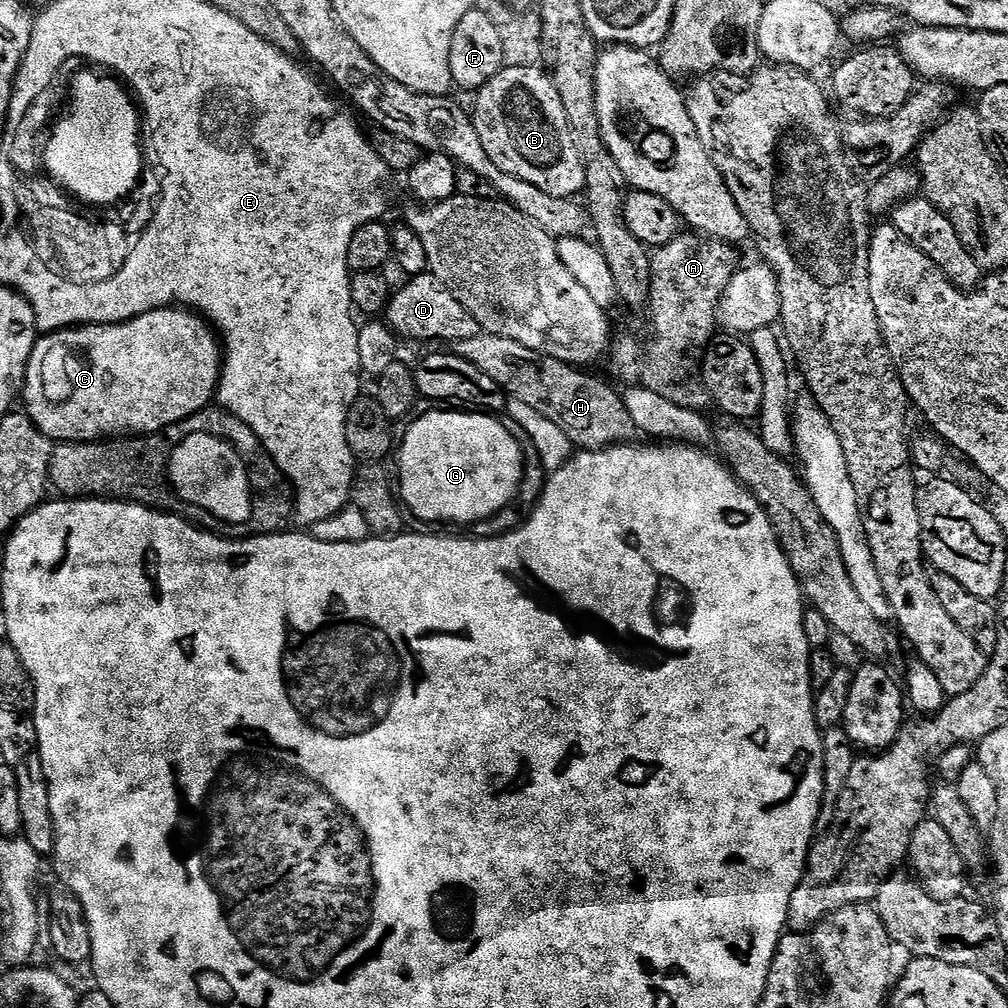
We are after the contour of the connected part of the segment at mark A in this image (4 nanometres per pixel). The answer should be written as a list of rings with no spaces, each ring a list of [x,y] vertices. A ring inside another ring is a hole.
[[[681,234],[674,237],[666,246],[655,249],[652,258],[652,312],[653,336],[643,344],[632,336],[624,336],[615,341],[610,352],[610,360],[616,363],[616,372],[625,380],[625,385],[639,386],[660,394],[667,402],[686,410],[707,413],[708,388],[704,380],[704,351],[718,329],[720,299],[730,282],[735,278],[737,249],[723,240],[713,240],[710,236]]]

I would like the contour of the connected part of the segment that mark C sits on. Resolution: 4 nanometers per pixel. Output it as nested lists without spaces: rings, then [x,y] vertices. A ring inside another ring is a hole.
[[[173,306],[171,308],[159,308],[158,310],[152,310],[146,314],[142,314],[138,318],[133,320],[127,320],[121,324],[86,324],[79,328],[66,328],[62,332],[49,332],[47,334],[41,335],[37,339],[34,350],[32,351],[32,357],[28,363],[28,373],[24,379],[24,387],[22,389],[22,404],[24,400],[26,413],[33,420],[33,424],[46,435],[53,442],[63,442],[66,444],[90,444],[93,442],[104,442],[109,438],[135,438],[137,436],[150,436],[153,434],[159,434],[164,431],[164,429],[174,426],[175,424],[181,424],[186,418],[190,418],[194,413],[200,412],[204,408],[209,407],[213,403],[214,397],[217,395],[218,389],[220,387],[220,369],[222,367],[222,344],[218,339],[217,333],[214,331],[211,324],[204,319],[203,316],[197,314],[195,311],[189,310],[183,306]]]

